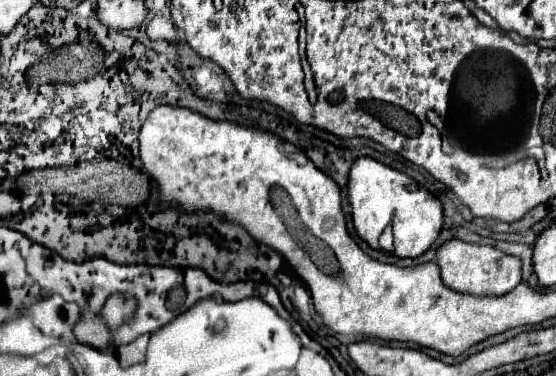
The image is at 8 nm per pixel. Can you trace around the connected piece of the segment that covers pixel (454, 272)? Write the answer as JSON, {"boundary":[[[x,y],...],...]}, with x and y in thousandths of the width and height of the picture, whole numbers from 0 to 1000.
{"boundary":[[[808,638],[782,670],[782,697],[793,718],[793,745],[818,777],[851,787],[901,787],[923,771],[937,750],[937,691],[897,670],[883,654],[840,649],[829,638]]]}

